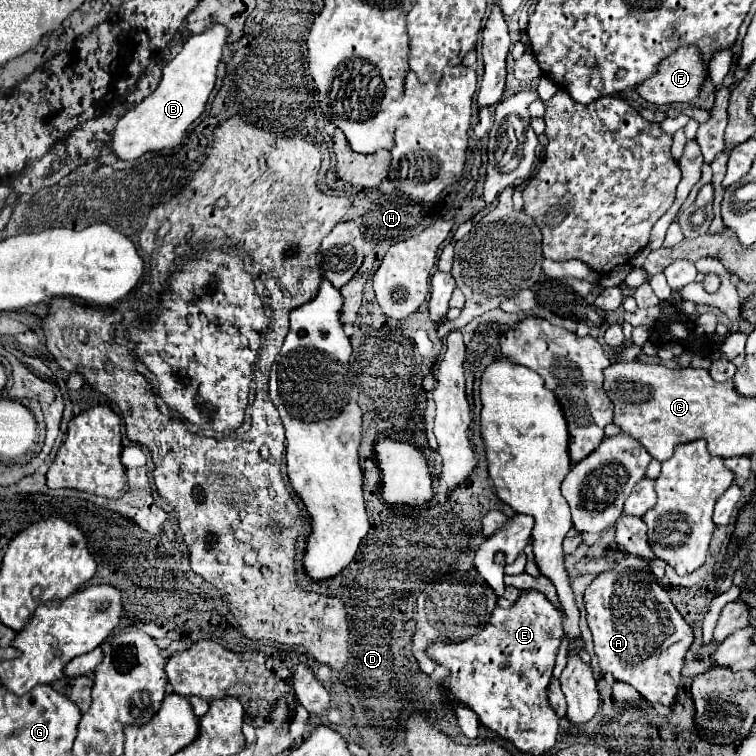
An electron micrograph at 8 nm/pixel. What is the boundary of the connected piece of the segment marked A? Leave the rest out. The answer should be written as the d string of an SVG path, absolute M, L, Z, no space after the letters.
M608 549L608 555L614 561L612 569L600 573L584 593L584 607L588 613L588 625L592 631L594 649L600 659L600 671L610 673L618 681L630 683L646 701L670 707L676 701L680 689L684 657L694 641L692 629L672 605L666 589L658 585L654 573L650 571L650 563L646 559L630 555L620 549Z

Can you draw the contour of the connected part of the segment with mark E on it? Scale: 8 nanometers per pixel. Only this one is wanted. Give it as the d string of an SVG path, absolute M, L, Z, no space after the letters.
M528 589L520 595L514 607L510 609L496 607L482 633L462 643L434 645L430 647L430 657L436 659L438 665L446 665L452 671L450 681L444 685L444 689L448 691L446 699L452 705L462 701L478 715L484 727L496 731L504 739L510 739L514 747L518 747L520 751L542 755L556 745L556 737L558 737L558 715L548 701L548 683L552 679L554 659L562 633L564 629L562 629L560 611L542 593Z

